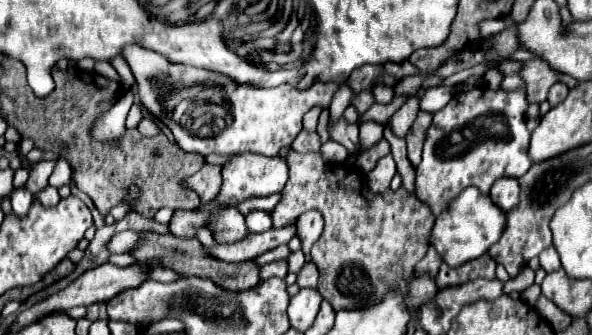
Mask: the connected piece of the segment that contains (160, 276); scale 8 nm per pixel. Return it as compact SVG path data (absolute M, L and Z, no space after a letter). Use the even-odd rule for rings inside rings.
M154 268L152 272L150 272L150 278L154 278L154 280L158 280L158 282L170 282L170 280L180 280L180 276L182 274L178 274L178 272L174 272L174 270L168 270L168 268Z

